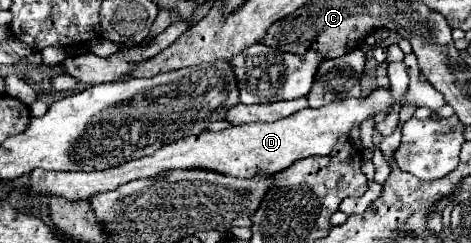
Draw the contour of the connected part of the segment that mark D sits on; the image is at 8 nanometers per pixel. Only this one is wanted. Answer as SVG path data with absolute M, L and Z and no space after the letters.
M378 86L370 90L362 98L342 98L334 100L322 108L304 108L294 112L288 118L276 122L250 122L242 126L232 126L220 132L202 132L198 136L180 138L168 146L162 146L156 154L144 156L140 160L132 160L102 172L44 172L34 170L30 178L30 186L38 194L54 194L64 196L66 200L86 200L96 192L116 190L120 184L130 182L134 178L154 178L158 174L166 174L174 168L206 168L218 170L222 174L230 174L236 178L250 178L256 172L282 172L292 166L300 158L308 156L326 156L332 152L334 144L340 136L350 136L354 126L360 126L366 118L378 114L390 114L396 102L390 86Z

